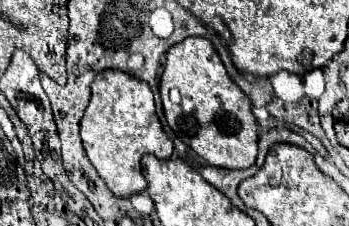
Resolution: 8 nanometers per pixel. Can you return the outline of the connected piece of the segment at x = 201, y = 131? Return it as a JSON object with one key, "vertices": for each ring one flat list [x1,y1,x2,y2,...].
{"vertices":[[185,38,167,50,159,92,171,130,211,166,249,168,255,162,259,130,251,102,231,82,219,54,207,38]]}

